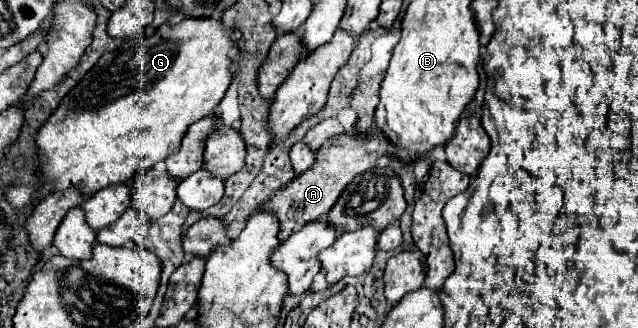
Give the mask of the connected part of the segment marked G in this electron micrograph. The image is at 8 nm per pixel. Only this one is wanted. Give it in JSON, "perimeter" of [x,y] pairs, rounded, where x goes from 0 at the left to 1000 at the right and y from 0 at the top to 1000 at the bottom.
{"perimeter":[[[288,55],[276,79],[254,73],[235,116],[223,116],[219,128],[213,128],[207,140],[207,152],[204,152],[204,134],[194,134],[185,152],[163,165],[163,177],[157,177],[157,189],[119,256],[119,268],[110,274],[110,287],[94,311],[94,323],[85,335],[85,348],[75,360],[75,372],[56,409],[56,439],[66,457],[66,470],[75,482],[75,494],[66,506],[66,524],[69,524],[72,549],[82,549],[82,543],[88,549],[85,579],[103,579],[107,567],[129,567],[132,591],[147,591],[147,585],[154,585],[154,579],[160,579],[166,567],[194,561],[194,555],[207,549],[207,537],[235,518],[245,494],[260,488],[266,470],[282,457],[282,433],[285,433],[285,421],[292,409],[292,390],[301,372],[310,372],[313,360],[323,360],[323,354],[335,348],[335,329],[345,317],[345,305],[351,299],[357,262],[364,256],[364,189],[367,183],[357,171],[357,159],[373,152],[373,128],[364,122],[367,98],[370,98],[367,85],[357,85],[348,61],[339,61],[339,55]]]}

